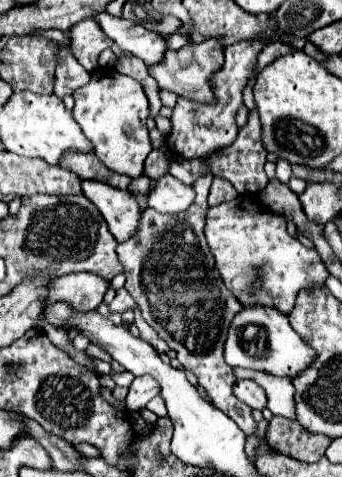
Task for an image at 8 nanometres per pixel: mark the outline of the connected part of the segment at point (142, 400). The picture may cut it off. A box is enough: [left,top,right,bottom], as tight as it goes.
[125,376,159,412]

